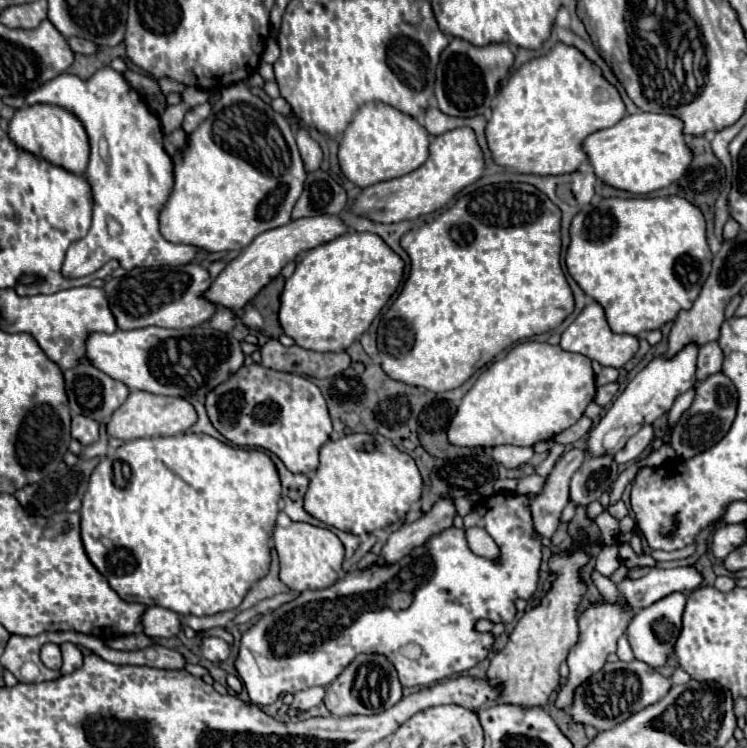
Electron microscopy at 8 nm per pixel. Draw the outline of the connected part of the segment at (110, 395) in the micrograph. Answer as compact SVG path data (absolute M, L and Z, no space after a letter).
M87 362L65 370L63 378L69 408L75 414L85 414L97 422L107 422L129 394L125 384L105 376L105 372Z

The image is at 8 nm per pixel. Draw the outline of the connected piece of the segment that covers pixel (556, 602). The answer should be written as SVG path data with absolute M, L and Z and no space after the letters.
M577 534L573 538L573 548L561 554L551 554L549 572L555 576L551 590L541 596L541 602L529 608L509 634L507 646L495 654L487 670L491 684L501 684L501 702L543 706L553 690L559 688L559 664L567 658L569 648L579 638L577 610L587 592L587 582L581 580L581 568L591 560L587 550L589 536Z

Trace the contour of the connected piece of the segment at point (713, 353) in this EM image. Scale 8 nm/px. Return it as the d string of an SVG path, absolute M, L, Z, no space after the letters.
M709 342L699 348L697 356L697 380L703 382L711 374L721 372L721 362L723 362L723 352L717 342Z

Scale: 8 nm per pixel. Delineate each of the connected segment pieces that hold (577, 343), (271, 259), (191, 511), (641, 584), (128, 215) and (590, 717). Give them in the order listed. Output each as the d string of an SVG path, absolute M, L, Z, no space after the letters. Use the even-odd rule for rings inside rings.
M593 300L583 308L583 312L573 320L573 324L561 334L559 346L567 352L577 352L577 354L587 356L589 360L597 360L601 366L613 366L613 368L625 366L635 356L635 352L639 350L639 344L637 344L635 336L613 334L609 330L603 308Z
M315 216L315 218L305 218L305 220L293 220L281 228L273 228L269 232L259 234L247 248L241 250L237 258L233 258L223 272L211 282L211 286L203 292L203 298L209 300L211 304L219 308L231 310L235 316L243 310L243 306L263 288L267 286L279 272L281 268L295 260L301 252L311 250L323 242L329 242L341 234L347 232L347 226L337 218L337 216Z
M179 434L169 438L139 438L125 442L117 450L109 452L93 470L89 488L83 496L81 506L81 540L91 564L99 570L99 574L111 584L111 588L127 602L139 602L149 606L149 600L161 608L173 610L177 614L193 614L193 616L211 616L217 612L233 610L241 604L243 596L265 572L269 572L271 556L269 556L269 536L275 526L275 518L279 514L279 498L281 484L271 458L261 450L251 448L233 448L223 444L207 434Z
M691 566L651 568L641 578L625 578L619 582L619 594L631 610L651 606L671 592L691 592L699 588L701 574Z
M105 66L103 70L97 70L89 80L81 80L75 74L61 74L25 96L25 104L37 104L37 102L55 104L55 106L61 106L61 108L73 112L83 122L89 142L91 142L91 160L89 160L89 168L87 168L87 180L93 188L93 200L95 200L93 224L85 238L75 240L69 246L63 268L61 268L63 276L65 278L89 276L89 274L97 272L111 258L119 260L119 264L125 270L149 268L149 266L177 266L177 264L191 262L197 254L197 248L187 246L187 244L167 242L159 232L159 210L165 204L165 200L173 188L173 166L171 166L171 158L163 150L163 134L161 134L159 118L149 112L149 108L145 106L141 96L125 82L125 78L119 72L111 70L109 66ZM101 138L105 138L109 144L109 156L111 156L109 166L105 166L105 162L99 158L99 140ZM111 218L121 224L121 232L117 236L111 236L107 232L107 224Z
M641 660L607 662L601 668L601 672L593 674L585 684L581 684L577 688L569 714L573 716L575 722L591 724L599 732L609 730L609 728L617 726L619 722L627 720L631 714L661 700L669 692L669 688L671 688L669 678L665 678L663 674L659 674L655 668L651 668L649 664L645 664Z

